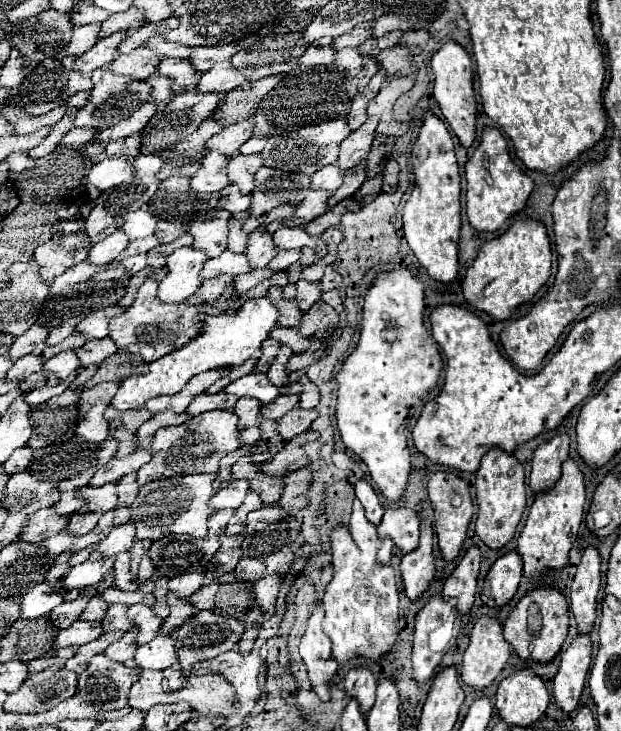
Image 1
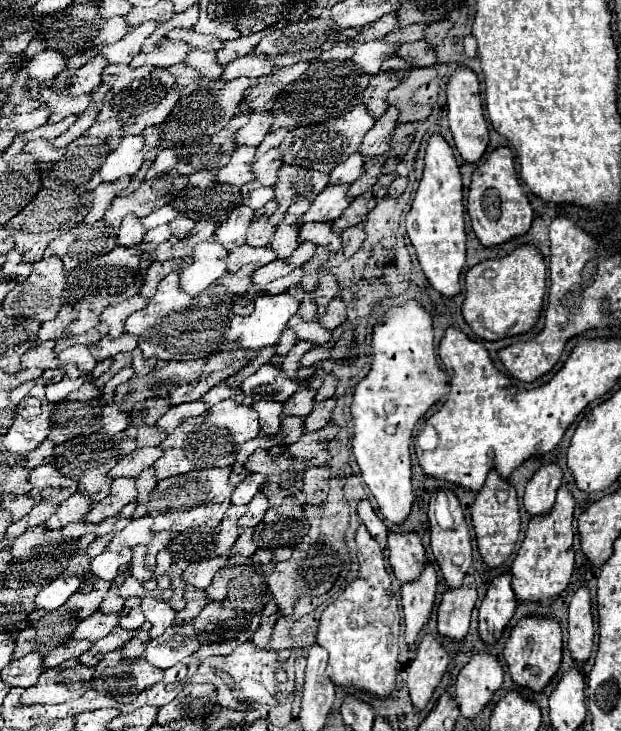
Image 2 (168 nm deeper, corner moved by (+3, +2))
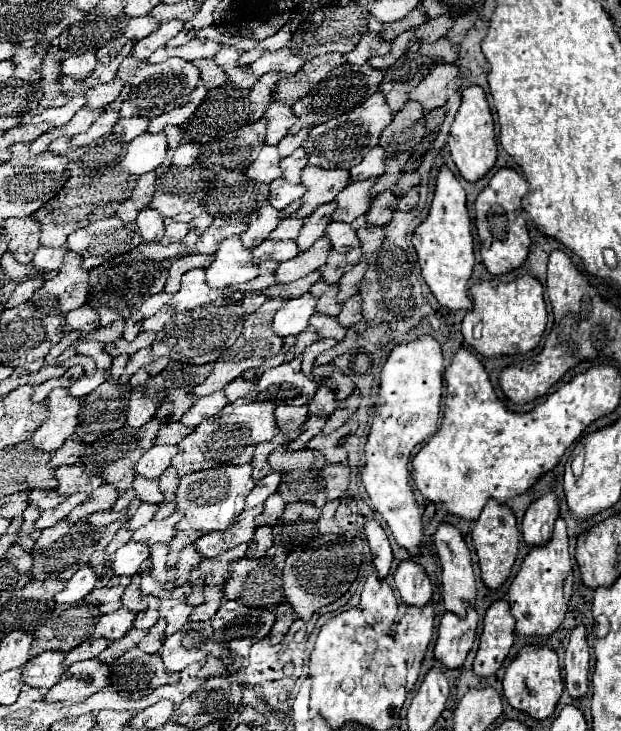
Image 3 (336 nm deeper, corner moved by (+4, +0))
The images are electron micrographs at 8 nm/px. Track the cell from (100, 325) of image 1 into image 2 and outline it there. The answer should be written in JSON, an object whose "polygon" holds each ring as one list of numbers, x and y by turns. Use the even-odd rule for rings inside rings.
{"polygon":[[130,297,122,303,116,305,108,305,102,315,100,315,100,323,108,325,108,337,120,337,124,333,124,321,128,315,132,315,134,311,142,309,148,301,142,297]]}

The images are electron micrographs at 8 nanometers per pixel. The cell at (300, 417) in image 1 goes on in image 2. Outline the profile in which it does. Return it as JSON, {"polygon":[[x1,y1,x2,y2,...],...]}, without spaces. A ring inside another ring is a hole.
{"polygon":[[332,399,322,401,322,403,316,403,316,405,314,405,314,409,310,411,310,415,304,419,302,431,304,431,304,433,312,433,312,431,318,431,318,429,326,427,326,423,330,421,332,405,336,405]]}

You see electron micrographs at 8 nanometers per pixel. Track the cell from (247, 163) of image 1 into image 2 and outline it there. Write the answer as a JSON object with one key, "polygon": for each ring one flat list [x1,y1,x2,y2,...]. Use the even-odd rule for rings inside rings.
{"polygon":[[270,149,270,151,266,151,262,157,258,157,258,161,254,161,250,167,252,167,254,179,256,179,260,185,274,185,276,173,278,173,280,165,282,165,282,155,280,155,280,151]]}

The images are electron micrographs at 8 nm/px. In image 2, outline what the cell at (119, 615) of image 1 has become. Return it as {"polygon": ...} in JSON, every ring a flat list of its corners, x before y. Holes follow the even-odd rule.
{"polygon":[[138,597,126,599,126,603,118,615,120,615,118,625,124,629,138,629,144,623,144,615,140,613,140,599]]}

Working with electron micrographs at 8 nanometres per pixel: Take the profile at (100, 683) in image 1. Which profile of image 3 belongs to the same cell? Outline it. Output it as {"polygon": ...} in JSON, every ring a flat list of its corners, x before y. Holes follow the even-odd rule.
{"polygon":[[137,647,111,665,111,685,129,699,141,699,157,687,177,681,179,675,167,671,159,655,139,651]]}

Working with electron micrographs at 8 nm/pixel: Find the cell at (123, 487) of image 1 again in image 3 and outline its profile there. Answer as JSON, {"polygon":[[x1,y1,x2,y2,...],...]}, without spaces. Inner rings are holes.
{"polygon":[[169,467,157,481,159,481,161,491,165,495,165,503,173,503,173,509,171,511,175,511,175,507,177,507,175,493,177,493,177,487,179,487,179,475,177,475,177,471,173,467]]}

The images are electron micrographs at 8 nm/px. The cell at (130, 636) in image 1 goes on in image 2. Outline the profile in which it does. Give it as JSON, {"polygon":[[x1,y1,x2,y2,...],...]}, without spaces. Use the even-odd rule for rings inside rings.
{"polygon":[[144,623,140,629,136,629,134,637,132,637,130,641,126,641,126,645,120,647,122,655,124,655,126,659,128,659,128,657,138,659,138,657,144,653,144,645,146,645,148,639,150,639,150,637,148,637,148,623]]}

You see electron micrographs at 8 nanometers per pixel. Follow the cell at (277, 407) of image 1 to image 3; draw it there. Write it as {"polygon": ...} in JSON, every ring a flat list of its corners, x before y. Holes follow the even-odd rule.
{"polygon":[[325,385,319,387,315,401,309,403,309,413,317,415,317,417,327,417,335,409,337,409,337,405,335,405,335,391,329,389,329,387,325,387]]}

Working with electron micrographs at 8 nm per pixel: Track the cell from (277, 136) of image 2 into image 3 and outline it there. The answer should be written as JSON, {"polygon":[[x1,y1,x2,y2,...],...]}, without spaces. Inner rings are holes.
{"polygon":[[301,129,297,135,287,135,287,137,279,143,279,153,281,153,283,157,291,155,291,153,293,153,297,147,301,147,303,141,309,137,309,131,311,131,311,129]]}

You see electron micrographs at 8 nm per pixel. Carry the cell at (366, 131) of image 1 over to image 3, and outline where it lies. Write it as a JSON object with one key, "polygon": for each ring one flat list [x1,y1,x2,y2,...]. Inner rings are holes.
{"polygon":[[409,101,407,107,403,107,393,123,383,131,379,145,387,153,401,153,407,149,417,147,425,139,425,109,417,101]]}

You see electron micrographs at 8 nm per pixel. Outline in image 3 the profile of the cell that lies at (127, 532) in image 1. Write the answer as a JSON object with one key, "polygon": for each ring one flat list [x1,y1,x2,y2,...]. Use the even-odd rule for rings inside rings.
{"polygon":[[173,513,161,521,149,521,147,525,135,529,133,541,141,543,169,543,175,537,175,525,183,519,183,513]]}

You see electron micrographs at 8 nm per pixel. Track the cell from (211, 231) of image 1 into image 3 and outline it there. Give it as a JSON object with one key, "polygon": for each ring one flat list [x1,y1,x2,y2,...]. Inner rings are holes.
{"polygon":[[273,205,261,207,257,213,251,215,247,231,241,233,243,245,245,245,247,249,253,249,253,247,257,247,259,243,263,243,265,239,269,239,269,233,277,227,279,219,283,219,283,215,281,215,279,209,275,209]]}

